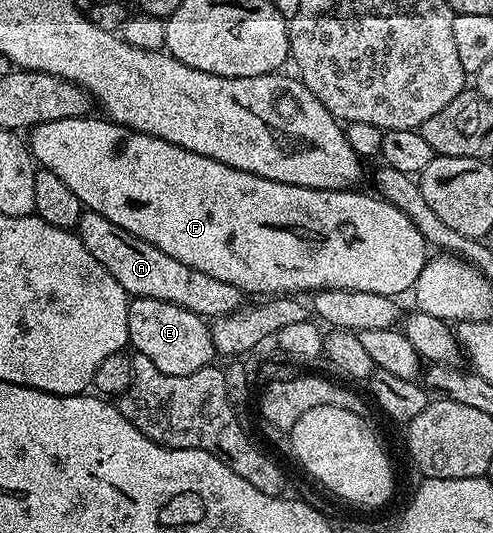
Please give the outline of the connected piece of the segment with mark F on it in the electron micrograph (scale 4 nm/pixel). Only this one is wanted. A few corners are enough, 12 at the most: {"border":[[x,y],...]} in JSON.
{"border":[[109,121],[28,131],[85,210],[246,295],[412,291],[425,238]]}

